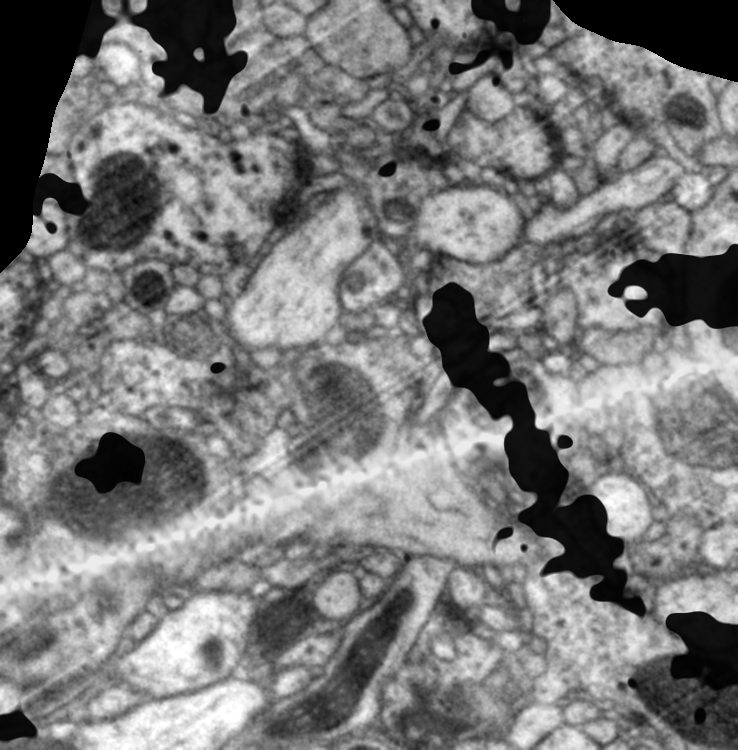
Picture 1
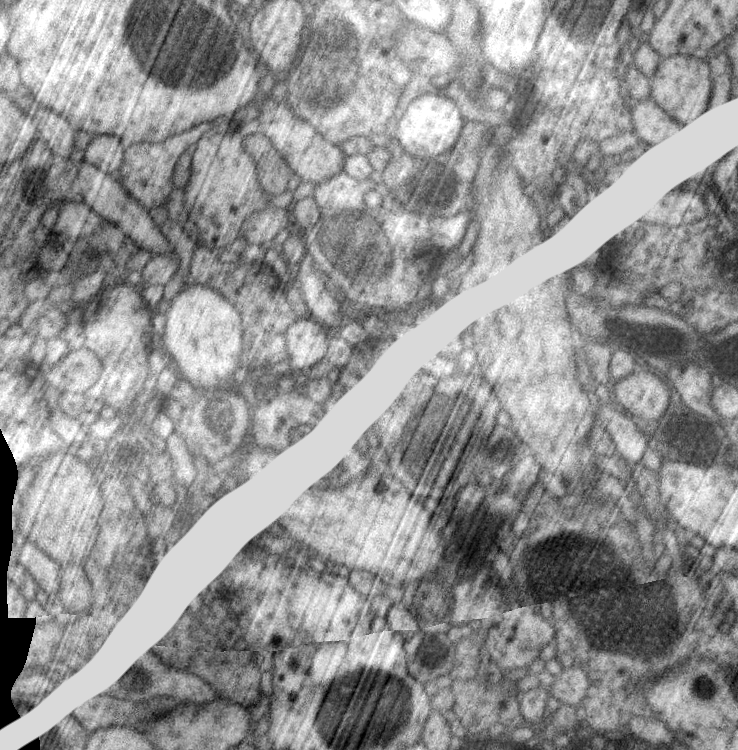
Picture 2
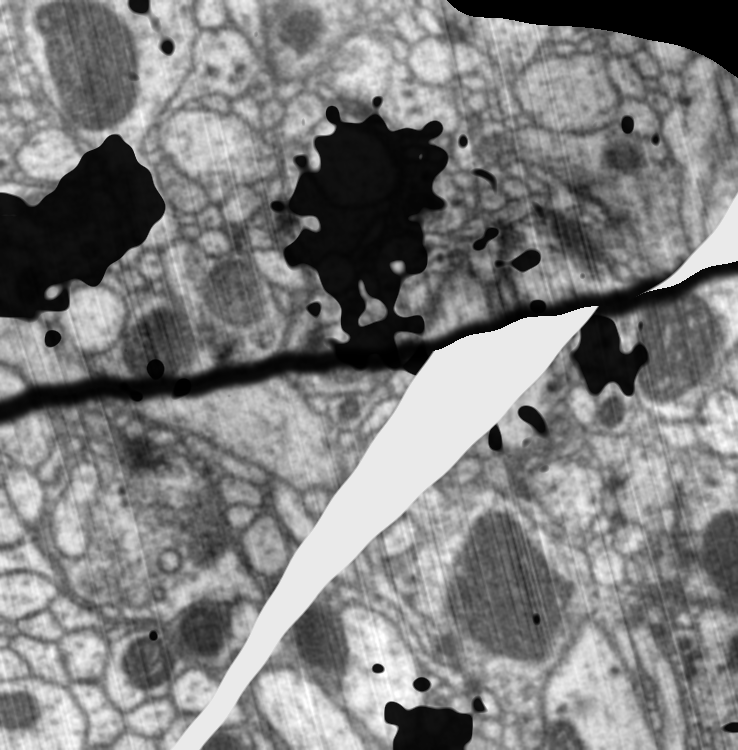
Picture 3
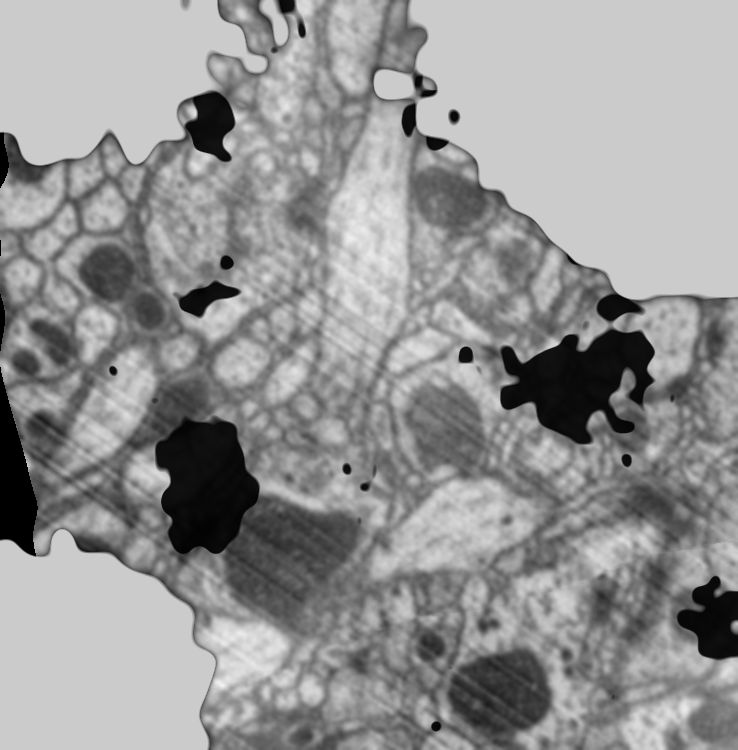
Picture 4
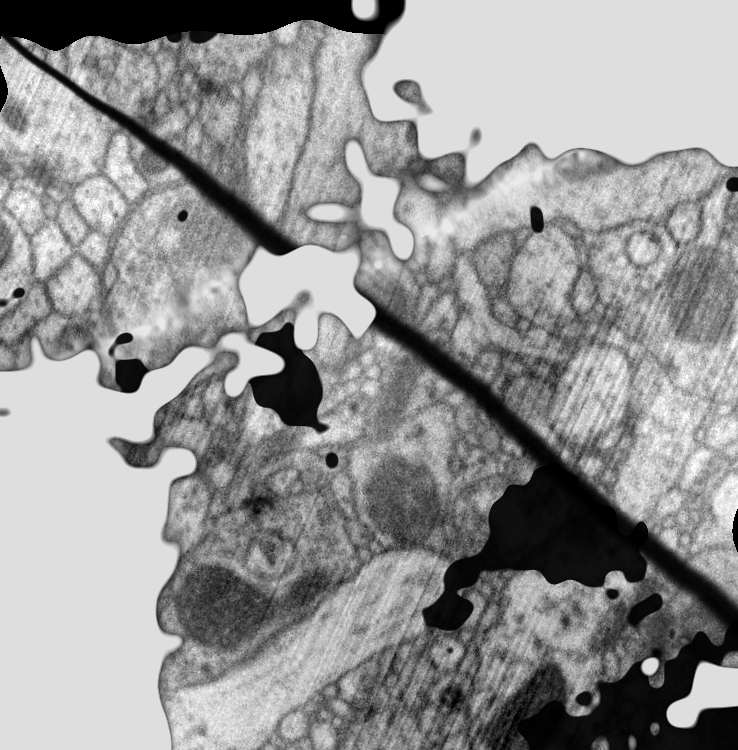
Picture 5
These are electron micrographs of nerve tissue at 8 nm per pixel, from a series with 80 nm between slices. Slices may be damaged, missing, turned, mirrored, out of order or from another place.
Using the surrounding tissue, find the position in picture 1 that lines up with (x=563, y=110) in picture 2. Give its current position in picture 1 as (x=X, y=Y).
(x=592, y=634)

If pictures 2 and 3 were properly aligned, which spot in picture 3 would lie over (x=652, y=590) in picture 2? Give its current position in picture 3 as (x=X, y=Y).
(x=502, y=628)

